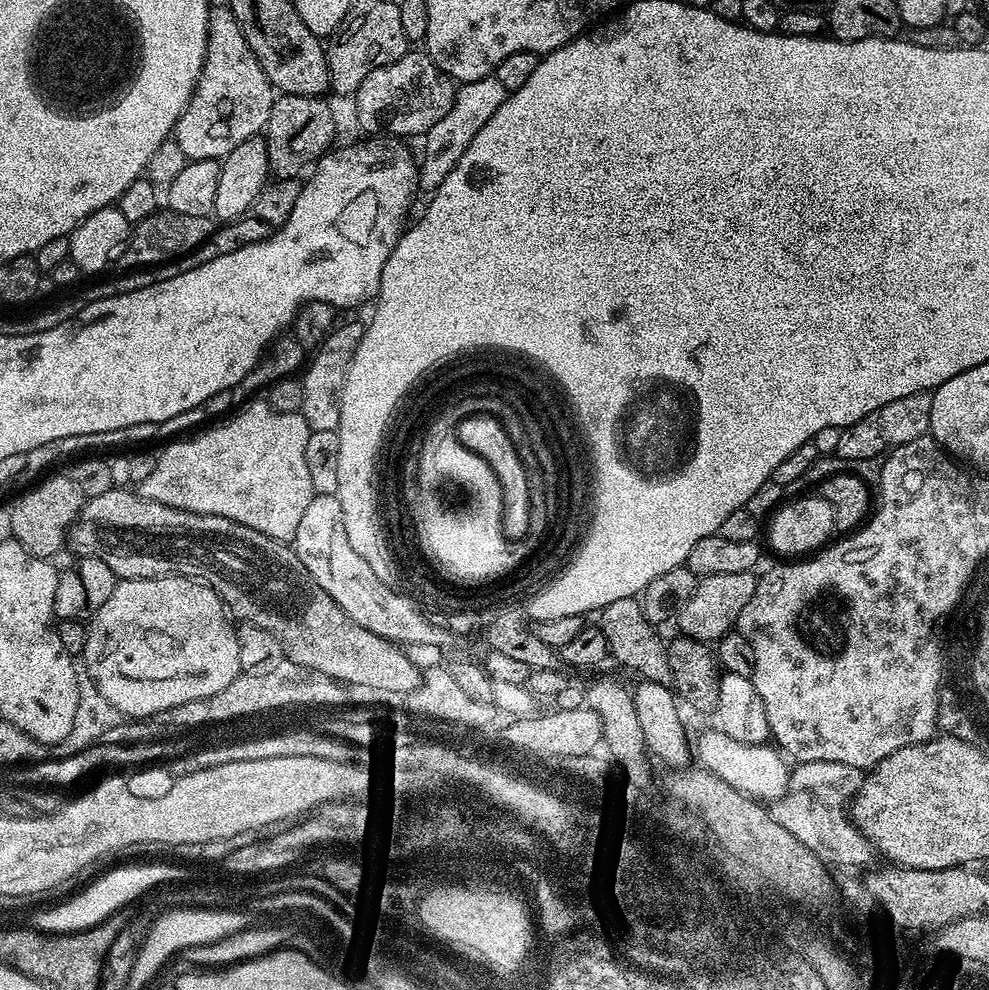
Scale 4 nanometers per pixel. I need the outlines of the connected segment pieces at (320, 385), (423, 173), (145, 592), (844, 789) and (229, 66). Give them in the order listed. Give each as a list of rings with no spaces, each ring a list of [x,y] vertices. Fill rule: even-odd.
[[[356,320],[337,323],[319,348],[315,349],[316,356],[307,361],[302,372],[302,406],[300,415],[306,418],[309,429],[337,430],[340,427],[340,392],[344,389],[344,379],[348,373],[350,362],[358,350],[358,342],[362,342],[365,325]]]
[[[495,75],[483,76],[482,79],[463,84],[457,89],[455,100],[450,110],[446,112],[446,117],[436,122],[423,137],[424,158],[421,157],[417,173],[418,186],[421,191],[426,190],[430,194],[441,185],[446,174],[457,164],[458,158],[473,141],[474,135],[478,134],[482,126],[490,120],[491,115],[498,110],[506,96],[505,87],[495,78]]]
[[[155,576],[153,580],[120,580],[116,585],[114,594],[110,594],[110,598],[106,598],[102,610],[98,610],[98,614],[94,614],[87,625],[87,636],[82,653],[84,666],[82,664],[82,668],[96,684],[102,698],[114,710],[120,712],[121,717],[156,718],[161,714],[167,714],[170,709],[182,706],[186,702],[194,702],[198,698],[206,698],[210,694],[218,694],[218,690],[230,686],[230,682],[234,682],[234,678],[240,675],[242,671],[240,642],[237,629],[235,627],[232,629],[231,623],[233,624],[233,621],[226,611],[226,605],[221,600],[219,592],[203,582],[197,582],[187,576]]]
[[[842,762],[799,763],[791,769],[788,777],[788,791],[779,802],[771,805],[772,817],[782,826],[786,826],[786,830],[790,830],[790,834],[794,834],[798,842],[802,842],[827,865],[862,866],[868,863],[872,856],[874,857],[874,849],[853,824],[848,809],[850,801],[855,799],[863,784],[863,777],[863,769]]]
[[[226,6],[208,13],[206,58],[186,110],[178,118],[174,139],[188,160],[220,160],[234,146],[265,131],[274,101],[274,89],[254,50],[246,42],[234,14]]]

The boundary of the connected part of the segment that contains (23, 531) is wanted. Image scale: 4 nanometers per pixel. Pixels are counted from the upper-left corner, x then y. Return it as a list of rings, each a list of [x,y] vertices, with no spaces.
[[[45,475],[31,488],[21,491],[12,504],[11,539],[17,540],[31,556],[50,558],[59,548],[65,547],[72,523],[78,518],[86,499],[82,490],[74,486],[71,475],[52,475]]]

